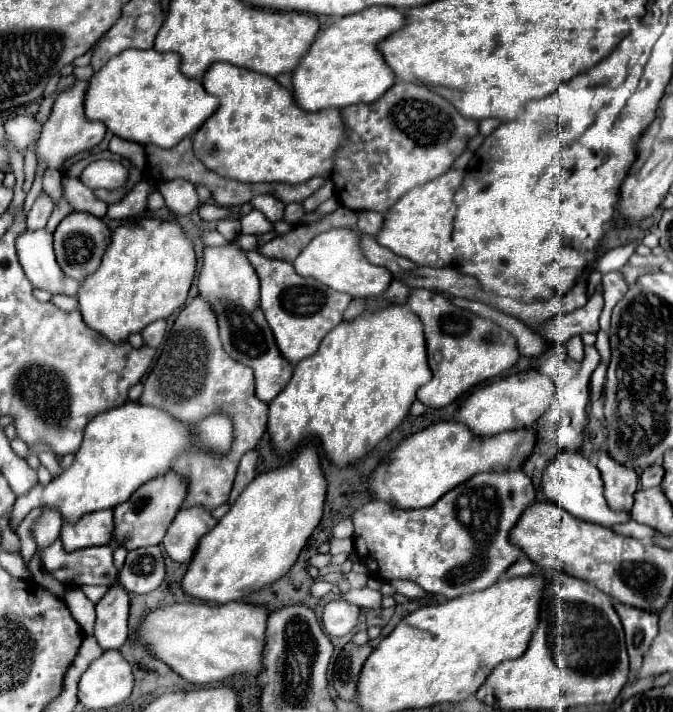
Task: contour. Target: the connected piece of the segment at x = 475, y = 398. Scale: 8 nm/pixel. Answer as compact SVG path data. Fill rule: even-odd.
M525 370L519 374L511 374L505 376L497 382L485 384L481 388L477 388L459 408L457 412L457 420L467 424L475 434L479 436L491 436L491 434L499 434L505 430L519 430L519 428L527 428L531 426L537 418L541 418L541 414L547 410L549 402L555 396L555 382L547 376L543 376L537 370Z

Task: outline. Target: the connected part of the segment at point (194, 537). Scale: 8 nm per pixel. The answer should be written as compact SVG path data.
M193 506L193 508L179 510L177 518L173 520L173 524L169 526L169 530L163 538L163 546L165 546L167 554L175 562L187 564L191 560L201 536L207 534L215 524L217 524L217 520L211 516L211 510L207 510L207 508Z

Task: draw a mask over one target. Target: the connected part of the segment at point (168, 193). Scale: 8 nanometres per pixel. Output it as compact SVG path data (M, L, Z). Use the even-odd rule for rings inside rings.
M169 180L169 182L159 182L159 192L165 198L165 204L171 212L187 216L199 206L197 190L191 182L187 180Z

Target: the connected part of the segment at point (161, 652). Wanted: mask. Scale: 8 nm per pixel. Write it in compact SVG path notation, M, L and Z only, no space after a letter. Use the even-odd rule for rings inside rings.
M181 602L149 610L141 618L137 634L153 658L165 662L187 682L207 686L237 674L245 674L247 682L253 684L255 676L263 672L261 652L265 646L265 628L267 612L259 606L229 602L211 608L207 604Z

